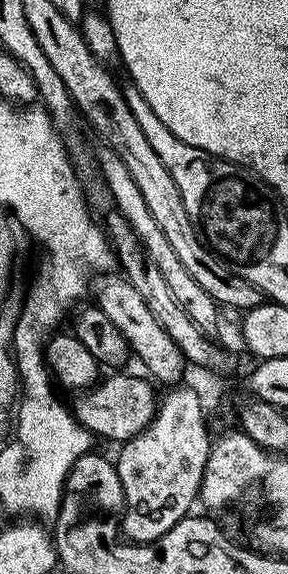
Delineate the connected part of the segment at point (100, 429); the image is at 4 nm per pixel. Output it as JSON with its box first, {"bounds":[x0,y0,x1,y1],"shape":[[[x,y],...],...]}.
{"bounds":[71,372,159,444],"shape":[[[117,372],[106,377],[90,391],[82,391],[76,395],[75,402],[71,409],[77,422],[88,432],[96,437],[103,437],[107,440],[124,444],[130,441],[135,435],[141,434],[149,426],[151,419],[156,414],[159,405],[157,395],[146,377],[139,377],[129,372]]]}

